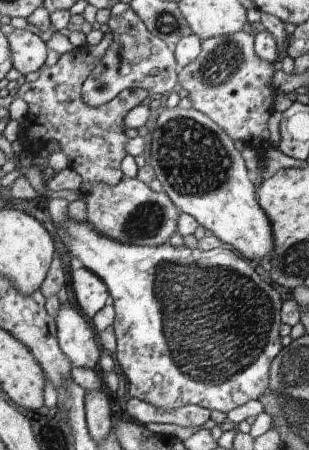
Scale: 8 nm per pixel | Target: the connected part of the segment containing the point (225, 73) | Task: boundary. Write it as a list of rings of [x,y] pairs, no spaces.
[[[246,30],[236,32],[234,35],[216,36],[201,42],[201,55],[184,69],[180,70],[178,82],[186,89],[192,107],[208,116],[215,124],[221,126],[228,132],[233,140],[242,142],[244,146],[250,146],[260,154],[260,166],[258,171],[266,168],[263,155],[272,146],[270,132],[268,131],[268,120],[274,108],[274,68],[272,63],[262,60],[254,52],[254,36]]]

